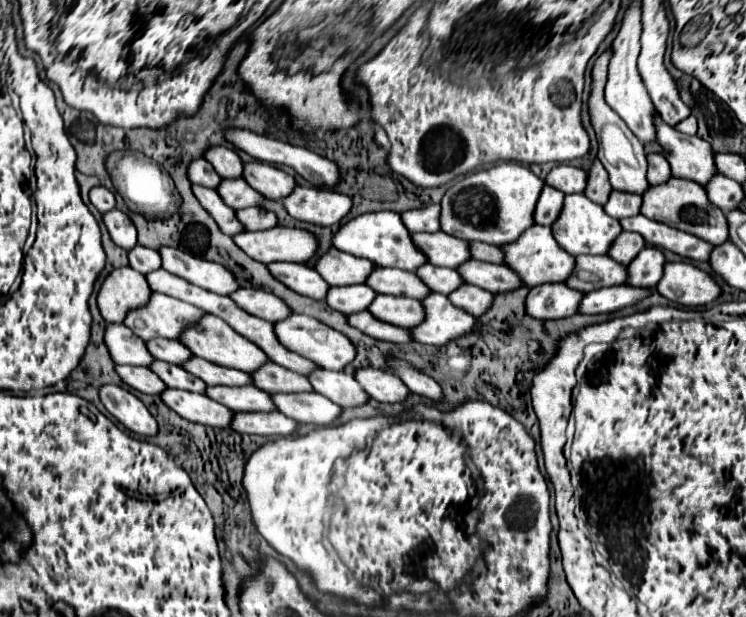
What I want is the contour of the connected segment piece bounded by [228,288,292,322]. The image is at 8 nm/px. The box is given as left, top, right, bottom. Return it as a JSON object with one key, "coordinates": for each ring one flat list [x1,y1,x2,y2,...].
{"coordinates":[[238,288,238,292,228,294,244,312,268,320,268,322,278,322,284,320,286,316,292,314,292,310,274,294,264,292,264,290,252,290,252,288]]}

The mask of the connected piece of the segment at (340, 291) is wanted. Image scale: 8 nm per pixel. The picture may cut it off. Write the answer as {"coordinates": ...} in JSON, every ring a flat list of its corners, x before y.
{"coordinates":[[356,284,352,288,330,288,326,296,326,304,332,310,352,314,352,312,362,312,368,308,368,304,374,300,376,292,368,288,366,284]]}

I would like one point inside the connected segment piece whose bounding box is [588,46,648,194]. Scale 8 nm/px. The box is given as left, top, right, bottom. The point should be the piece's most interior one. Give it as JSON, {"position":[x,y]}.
{"position":[623,156]}

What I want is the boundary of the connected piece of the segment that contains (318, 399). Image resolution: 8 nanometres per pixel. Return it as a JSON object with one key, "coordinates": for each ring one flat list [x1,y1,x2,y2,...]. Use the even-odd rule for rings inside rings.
{"coordinates":[[316,392,272,394,272,400,276,404,276,410,280,410,284,416,298,422,314,424,314,426,332,424,342,410,338,404,334,404,332,400,326,400]]}

